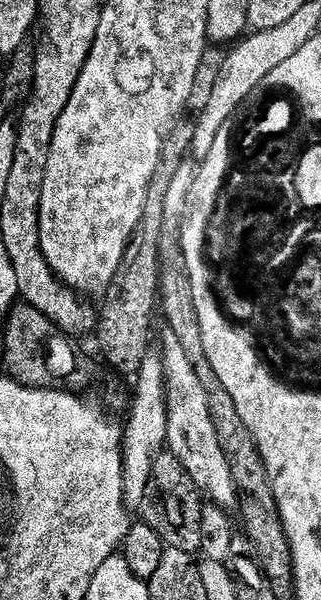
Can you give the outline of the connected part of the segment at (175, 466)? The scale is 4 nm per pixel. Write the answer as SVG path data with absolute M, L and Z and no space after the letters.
M169 451L155 456L153 475L149 475L147 501L147 513L151 517L147 517L145 523L153 527L157 535L161 535L164 546L192 555L198 554L201 550L201 515L205 501L193 483L189 471L181 467L181 459L177 459Z

